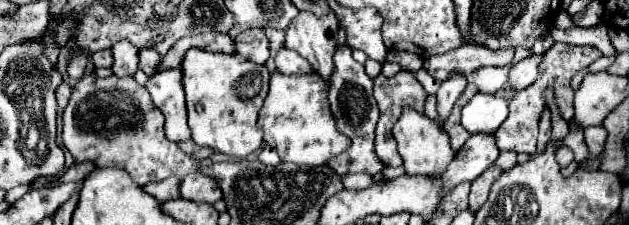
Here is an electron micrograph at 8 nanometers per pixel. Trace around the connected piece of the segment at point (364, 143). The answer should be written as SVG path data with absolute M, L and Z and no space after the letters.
M341 47L335 53L335 71L331 73L331 83L327 83L327 99L331 105L331 113L335 115L335 123L343 135L351 139L351 147L343 151L343 155L335 155L331 163L327 163L335 173L369 173L375 175L383 171L383 163L375 153L375 125L379 121L379 107L373 97L373 79L365 73L365 67L351 57L351 47Z

